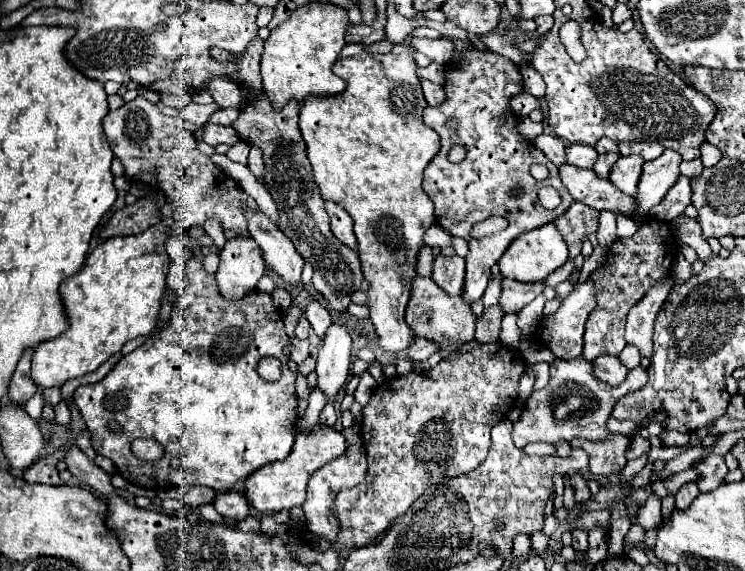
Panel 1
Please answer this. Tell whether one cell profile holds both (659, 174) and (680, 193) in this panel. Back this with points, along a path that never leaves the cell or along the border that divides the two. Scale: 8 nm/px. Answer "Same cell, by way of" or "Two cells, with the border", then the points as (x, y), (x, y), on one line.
Two cells, with the border (650, 216), (650, 211), (657, 204), (661, 203), (665, 194), (677, 183), (681, 175)

